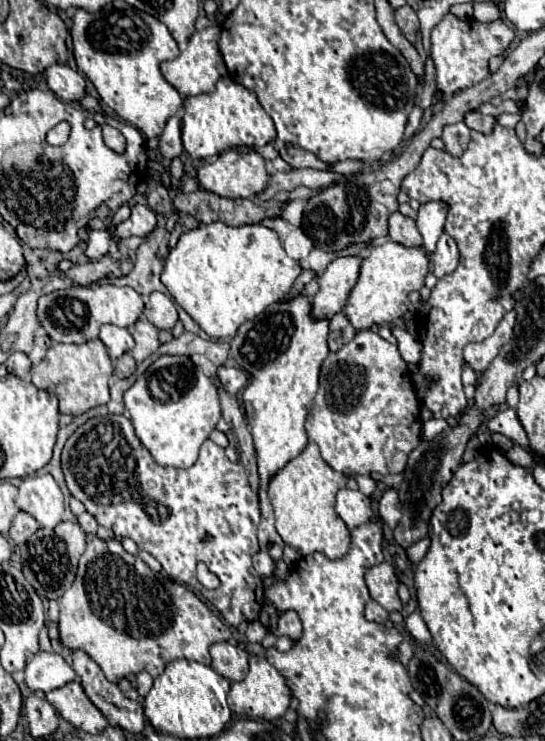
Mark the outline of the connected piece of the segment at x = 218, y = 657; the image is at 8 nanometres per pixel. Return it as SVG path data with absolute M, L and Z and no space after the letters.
M214 643L210 647L212 669L230 681L242 681L248 669L248 655L234 643Z

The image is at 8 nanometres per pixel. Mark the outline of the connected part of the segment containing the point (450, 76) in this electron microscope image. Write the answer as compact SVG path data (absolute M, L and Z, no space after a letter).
M448 13L432 29L432 37L430 37L430 43L432 43L430 57L432 57L434 69L436 69L438 91L442 91L444 95L450 95L450 93L466 89L466 87L476 85L478 81L484 81L486 77L490 77L490 69L488 69L490 57L504 53L504 49L510 45L512 39L514 39L514 31L502 19L498 19L496 23L490 23L490 25L482 25L474 19L460 21Z

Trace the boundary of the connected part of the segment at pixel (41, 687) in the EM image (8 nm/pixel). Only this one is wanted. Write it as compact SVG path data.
M36 653L32 659L26 663L24 669L24 679L26 685L32 691L42 691L48 693L50 689L58 689L70 681L74 681L78 675L74 669L56 653Z

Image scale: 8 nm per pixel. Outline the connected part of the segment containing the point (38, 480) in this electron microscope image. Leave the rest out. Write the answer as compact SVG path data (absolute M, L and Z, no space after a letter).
M52 475L26 477L20 483L16 505L30 513L42 527L54 527L64 517L64 497Z

